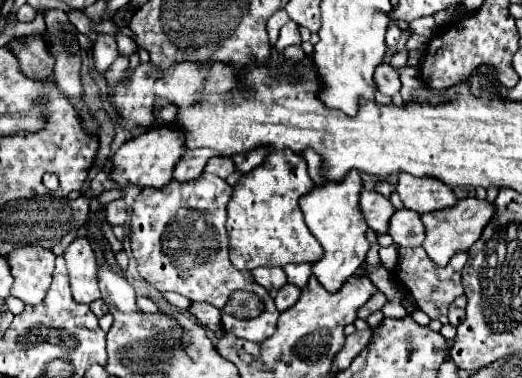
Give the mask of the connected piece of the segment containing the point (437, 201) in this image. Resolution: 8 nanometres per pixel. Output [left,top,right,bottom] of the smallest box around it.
[396,172,458,214]

